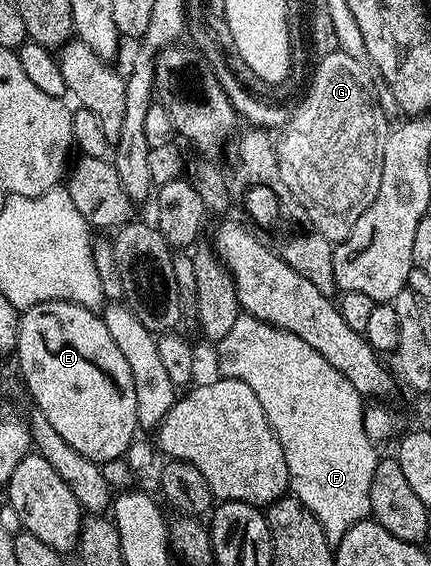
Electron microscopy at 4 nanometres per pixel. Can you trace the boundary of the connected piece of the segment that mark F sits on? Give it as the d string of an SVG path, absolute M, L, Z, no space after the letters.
M243 313L236 320L236 324L232 324L232 329L228 331L228 336L224 336L224 340L216 343L216 350L218 350L217 373L224 378L244 380L244 384L248 384L248 388L252 388L252 392L256 392L256 400L260 400L260 408L264 408L264 416L268 416L268 424L273 428L274 434L280 440L280 448L284 448L284 460L288 464L290 490L293 497L300 499L302 505L308 508L308 512L312 512L316 516L316 520L320 520L329 542L332 544L338 543L348 532L348 528L352 528L357 522L365 522L371 517L370 489L372 488L372 472L376 472L376 464L380 454L379 451L374 451L374 448L376 448L375 443L370 440L364 428L363 395L358 394L356 388L352 388L352 384L348 384L348 380L344 380L344 376L340 376L340 372L336 372L336 368L332 368L332 364L328 364L328 360L324 360L324 356L320 356L320 352L316 352L316 348L312 348L312 344L304 344L304 340L300 340L300 336L296 336L287 330L281 330L264 320L254 318L248 313Z

